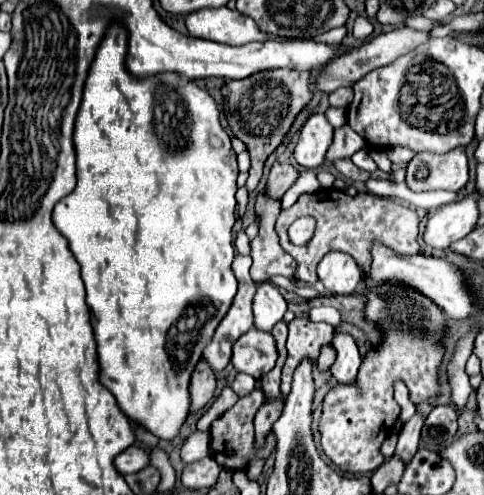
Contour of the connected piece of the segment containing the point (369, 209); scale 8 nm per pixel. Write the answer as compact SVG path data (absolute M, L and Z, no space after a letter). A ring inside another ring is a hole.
M320 189L316 193L304 193L300 195L294 207L278 215L276 233L280 237L280 245L284 247L284 251L288 251L298 261L296 277L312 285L318 281L316 265L328 251L350 253L364 275L366 267L370 267L370 243L382 243L394 251L400 251L402 255L422 253L422 245L418 243L418 215L392 199L374 197L370 193L356 193L354 197L338 189ZM302 215L312 215L316 219L316 233L306 247L294 247L288 241L286 229L294 219Z

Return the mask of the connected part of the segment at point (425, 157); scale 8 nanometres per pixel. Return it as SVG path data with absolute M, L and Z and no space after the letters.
M456 147L442 155L416 153L408 163L406 183L412 191L460 191L468 183L466 147Z

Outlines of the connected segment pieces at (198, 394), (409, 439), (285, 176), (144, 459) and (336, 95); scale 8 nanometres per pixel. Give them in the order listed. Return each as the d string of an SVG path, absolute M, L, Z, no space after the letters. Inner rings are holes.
M202 359L192 373L190 411L202 409L214 397L214 391L216 391L216 375L214 375L214 371L210 371L210 365L206 365L206 359Z
M416 413L402 429L400 429L400 437L398 437L398 447L396 447L396 457L402 459L404 465L410 463L410 457L414 457L414 453L418 451L418 441L420 441L420 429L424 425L424 419L420 413Z
M274 163L268 175L266 195L270 195L270 199L282 199L282 195L296 183L298 177L300 177L298 167L288 163Z
M136 445L128 447L120 455L116 455L116 459L114 459L114 467L118 469L120 475L136 473L136 471L144 469L146 465L148 465L148 453L142 451L140 447L136 447Z
M350 87L330 93L330 105L334 105L334 107L348 107L350 99L352 99L352 89Z

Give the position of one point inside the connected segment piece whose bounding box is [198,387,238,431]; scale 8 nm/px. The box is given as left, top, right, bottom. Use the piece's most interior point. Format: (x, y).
(227, 398)

